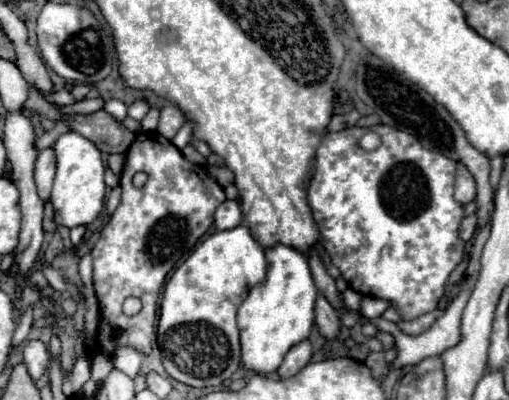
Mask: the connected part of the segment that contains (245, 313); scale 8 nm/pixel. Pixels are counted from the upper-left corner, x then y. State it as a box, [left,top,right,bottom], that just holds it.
[237,243,317,377]

